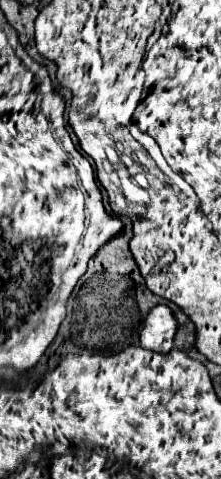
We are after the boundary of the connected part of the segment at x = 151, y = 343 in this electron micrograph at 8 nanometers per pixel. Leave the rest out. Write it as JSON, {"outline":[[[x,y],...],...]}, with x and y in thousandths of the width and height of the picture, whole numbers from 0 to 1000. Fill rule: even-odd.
{"outline":[[[710,635],[674,647],[656,664],[656,681],[638,689],[638,722],[692,735],[765,735],[783,727],[783,701],[801,689],[801,672],[765,639]]]}

